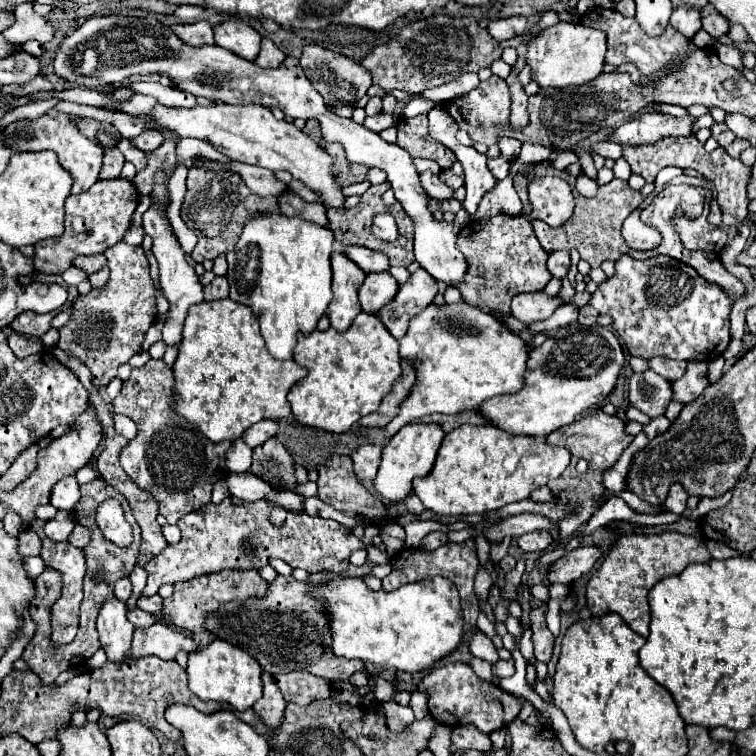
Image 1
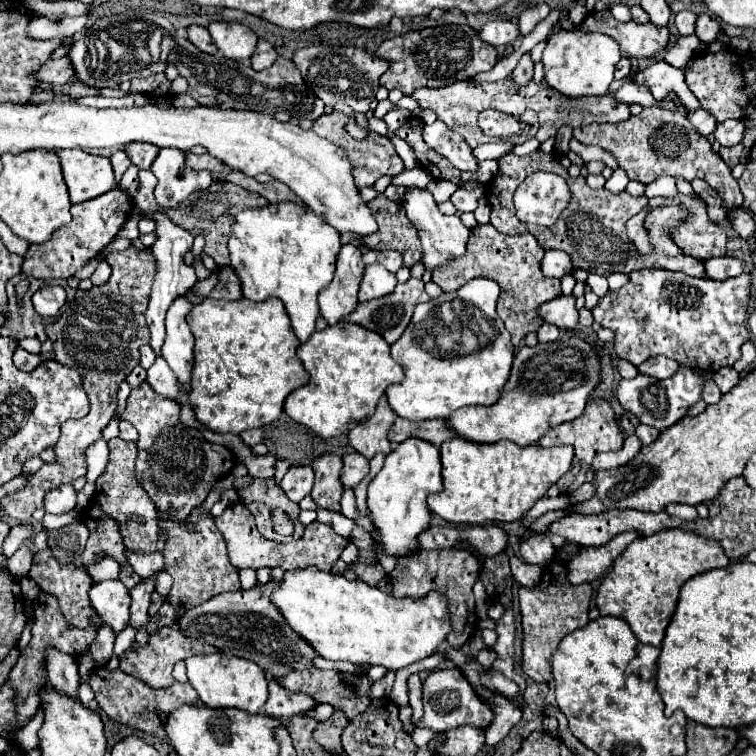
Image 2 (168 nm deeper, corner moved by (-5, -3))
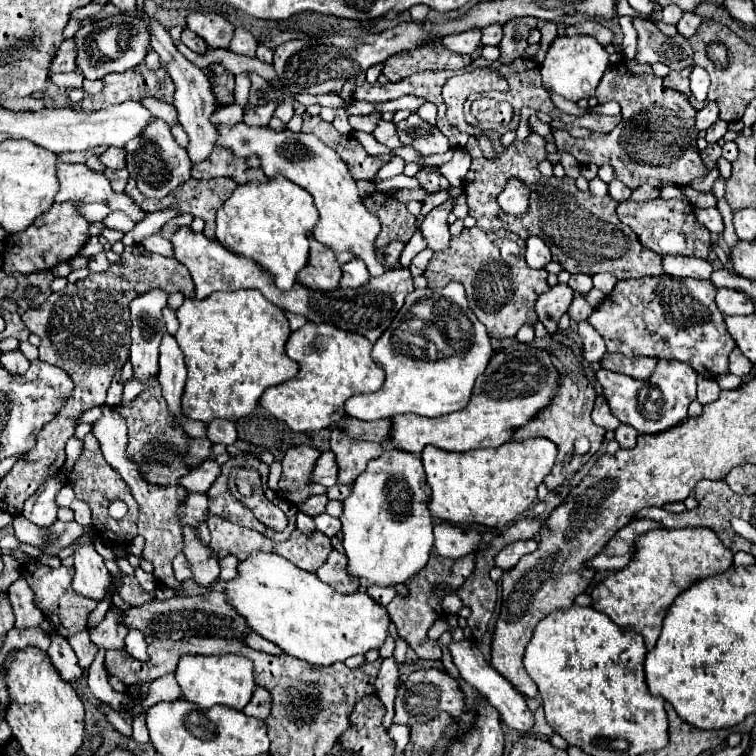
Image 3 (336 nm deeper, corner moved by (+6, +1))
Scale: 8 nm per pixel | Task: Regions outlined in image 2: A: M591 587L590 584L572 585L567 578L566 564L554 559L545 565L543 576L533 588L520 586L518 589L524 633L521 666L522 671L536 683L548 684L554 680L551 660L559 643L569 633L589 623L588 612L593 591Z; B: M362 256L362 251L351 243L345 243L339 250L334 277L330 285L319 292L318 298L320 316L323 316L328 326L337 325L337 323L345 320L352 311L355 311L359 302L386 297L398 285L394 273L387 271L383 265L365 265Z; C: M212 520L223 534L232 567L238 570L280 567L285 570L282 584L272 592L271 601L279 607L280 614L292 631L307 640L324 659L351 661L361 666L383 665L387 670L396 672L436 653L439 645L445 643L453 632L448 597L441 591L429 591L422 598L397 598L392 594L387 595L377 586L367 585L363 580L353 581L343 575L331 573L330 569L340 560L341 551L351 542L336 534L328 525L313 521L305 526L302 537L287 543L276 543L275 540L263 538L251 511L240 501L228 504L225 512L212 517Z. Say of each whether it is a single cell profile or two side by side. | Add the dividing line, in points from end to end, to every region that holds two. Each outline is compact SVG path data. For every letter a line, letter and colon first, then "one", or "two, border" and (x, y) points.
A: one
B: two, border (366, 265), (358, 286), (357, 299), (359, 301)
C: two, border (285, 570), (315, 566), (320, 570), (329, 572)

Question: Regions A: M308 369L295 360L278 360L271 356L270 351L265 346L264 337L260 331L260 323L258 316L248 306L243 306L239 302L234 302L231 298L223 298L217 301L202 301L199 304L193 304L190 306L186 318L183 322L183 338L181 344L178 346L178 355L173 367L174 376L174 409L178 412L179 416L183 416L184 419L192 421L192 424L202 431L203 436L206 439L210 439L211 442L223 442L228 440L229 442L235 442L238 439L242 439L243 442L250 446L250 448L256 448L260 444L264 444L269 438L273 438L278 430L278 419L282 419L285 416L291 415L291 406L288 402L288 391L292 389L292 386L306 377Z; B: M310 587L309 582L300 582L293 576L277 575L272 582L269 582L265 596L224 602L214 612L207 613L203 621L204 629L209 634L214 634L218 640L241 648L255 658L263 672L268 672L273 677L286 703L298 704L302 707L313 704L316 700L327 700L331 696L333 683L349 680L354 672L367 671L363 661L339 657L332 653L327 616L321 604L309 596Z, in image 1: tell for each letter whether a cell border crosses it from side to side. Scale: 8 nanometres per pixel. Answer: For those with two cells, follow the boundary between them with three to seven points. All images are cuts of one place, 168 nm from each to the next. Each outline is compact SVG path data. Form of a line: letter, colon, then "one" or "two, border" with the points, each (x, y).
A: two, border (277, 421), (273, 419), (258, 421), (250, 425), (242, 433), (241, 438)
B: two, border (273, 677), (287, 671), (308, 671), (311, 674), (326, 678), (332, 683)

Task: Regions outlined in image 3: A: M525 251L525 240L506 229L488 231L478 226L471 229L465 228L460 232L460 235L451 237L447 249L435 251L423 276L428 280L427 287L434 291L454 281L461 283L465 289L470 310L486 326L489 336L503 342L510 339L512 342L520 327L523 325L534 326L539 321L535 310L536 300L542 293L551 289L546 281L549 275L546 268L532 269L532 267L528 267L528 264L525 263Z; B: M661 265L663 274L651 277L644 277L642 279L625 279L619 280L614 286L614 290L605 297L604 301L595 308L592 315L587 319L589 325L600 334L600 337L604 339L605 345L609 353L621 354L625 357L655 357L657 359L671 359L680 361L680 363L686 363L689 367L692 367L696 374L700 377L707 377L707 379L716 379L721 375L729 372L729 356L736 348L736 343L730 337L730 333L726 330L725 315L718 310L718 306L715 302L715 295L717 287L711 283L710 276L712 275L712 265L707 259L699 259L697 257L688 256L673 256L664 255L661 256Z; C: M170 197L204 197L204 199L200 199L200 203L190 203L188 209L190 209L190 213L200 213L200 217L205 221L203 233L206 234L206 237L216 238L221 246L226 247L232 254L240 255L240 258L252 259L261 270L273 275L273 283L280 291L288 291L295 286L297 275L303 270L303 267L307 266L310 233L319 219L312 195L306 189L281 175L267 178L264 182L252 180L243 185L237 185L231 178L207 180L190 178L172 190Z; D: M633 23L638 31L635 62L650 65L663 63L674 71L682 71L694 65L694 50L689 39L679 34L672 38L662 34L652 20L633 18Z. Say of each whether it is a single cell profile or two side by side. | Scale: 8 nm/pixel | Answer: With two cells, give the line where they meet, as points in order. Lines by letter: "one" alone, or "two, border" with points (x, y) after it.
A: one
B: two, border (663, 274), (669, 274), (674, 277), (708, 280)
C: two, border (237, 185), (214, 214), (215, 237)
D: one

